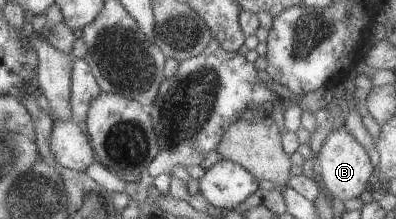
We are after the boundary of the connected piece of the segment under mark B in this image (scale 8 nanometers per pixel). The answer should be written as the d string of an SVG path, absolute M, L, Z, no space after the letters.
M344 126L334 130L329 129L329 133L317 152L315 166L321 176L322 184L327 188L332 198L338 198L342 202L359 196L364 190L368 177L374 172L366 150L344 129Z

